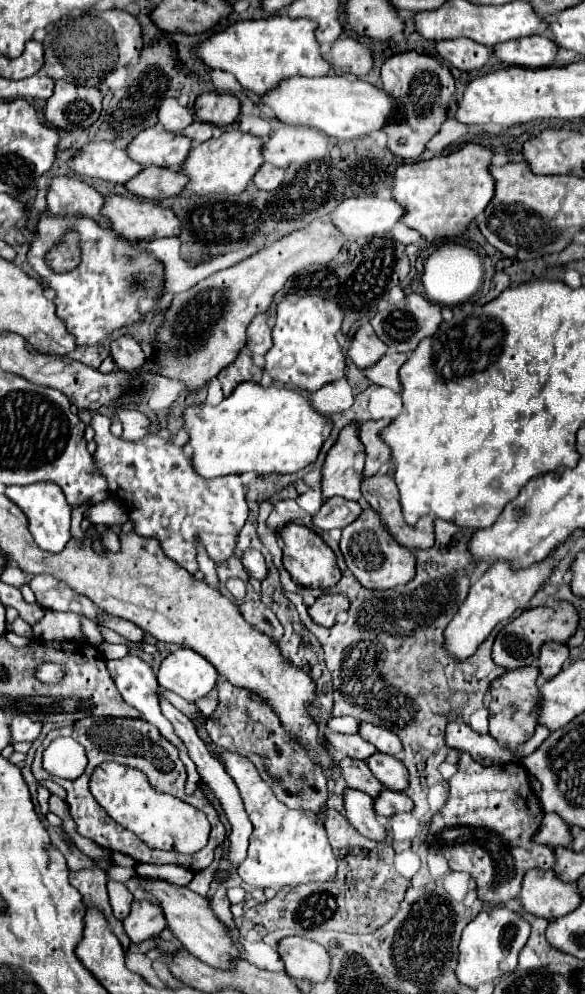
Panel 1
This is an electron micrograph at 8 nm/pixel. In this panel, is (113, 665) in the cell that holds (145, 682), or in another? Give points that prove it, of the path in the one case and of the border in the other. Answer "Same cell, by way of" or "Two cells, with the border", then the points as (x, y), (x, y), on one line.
Same cell, by way of (143, 682), (124, 669)

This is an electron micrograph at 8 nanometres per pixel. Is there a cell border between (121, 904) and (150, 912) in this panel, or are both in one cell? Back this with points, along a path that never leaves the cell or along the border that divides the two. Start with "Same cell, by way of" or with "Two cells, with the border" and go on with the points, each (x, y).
Two cells, with the border (122, 921), (129, 915), (132, 903), (134, 901)

